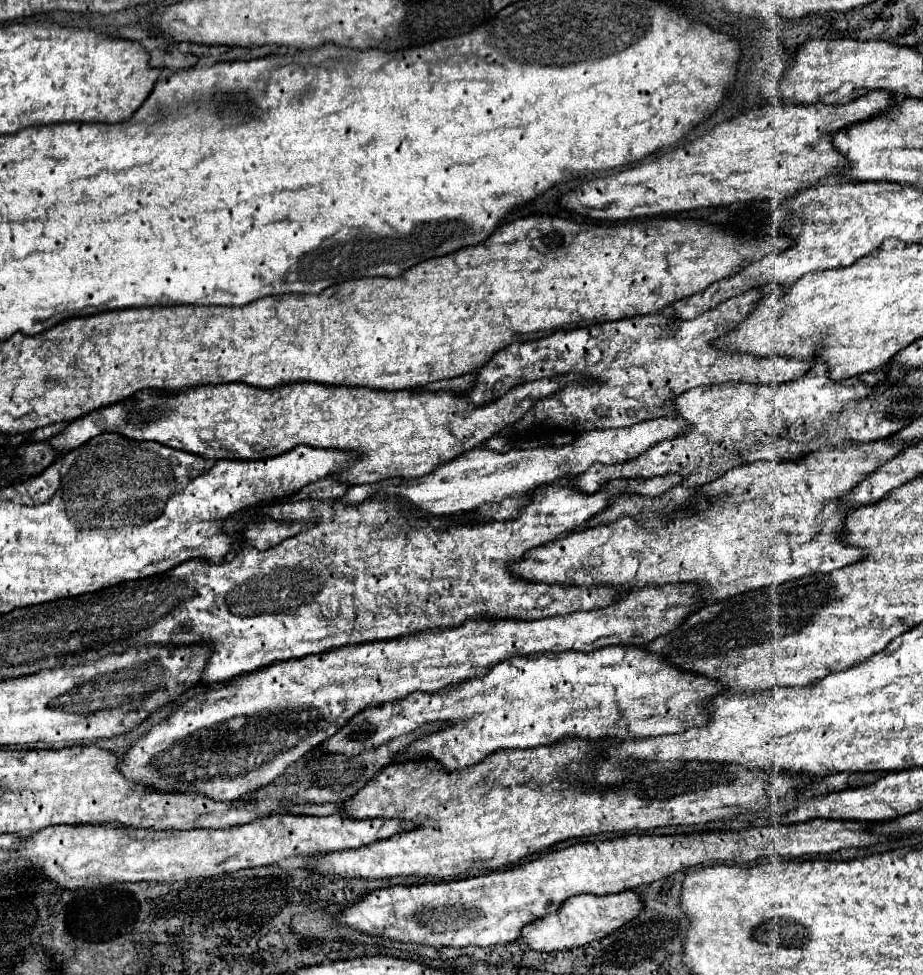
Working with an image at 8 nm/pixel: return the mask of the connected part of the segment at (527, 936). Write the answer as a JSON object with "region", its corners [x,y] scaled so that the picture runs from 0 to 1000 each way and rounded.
{"region":[[[672,914],[667,918],[652,918],[652,920],[624,918],[624,920],[618,920],[607,930],[605,936],[592,938],[589,943],[568,951],[561,967],[568,967],[574,973],[592,975],[592,977],[622,973],[622,971],[631,971],[639,965],[652,963],[659,957],[665,957],[667,953],[672,953],[674,949],[678,949],[680,945],[685,945],[693,936],[696,936],[696,918],[691,914]]]}

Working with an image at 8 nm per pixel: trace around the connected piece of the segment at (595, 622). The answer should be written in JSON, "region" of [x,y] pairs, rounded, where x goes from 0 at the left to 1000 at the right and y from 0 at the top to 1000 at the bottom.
{"region":[[[754,598],[750,600],[717,600],[685,604],[678,612],[672,612],[661,623],[628,627],[618,631],[602,631],[581,637],[559,635],[507,635],[494,645],[466,645],[464,649],[438,651],[425,657],[403,657],[392,662],[368,664],[349,672],[327,674],[321,678],[297,680],[282,690],[271,690],[251,701],[210,713],[197,721],[182,739],[165,746],[156,756],[134,772],[130,791],[147,801],[163,805],[171,811],[219,813],[234,822],[260,819],[303,797],[323,778],[334,776],[347,762],[360,756],[368,744],[379,739],[384,731],[414,721],[438,717],[449,709],[472,711],[485,703],[494,703],[503,696],[524,694],[542,678],[587,670],[587,668],[631,668],[639,670],[659,662],[691,662],[698,664],[711,653],[732,645],[745,629],[763,623],[763,616],[754,616]]]}

